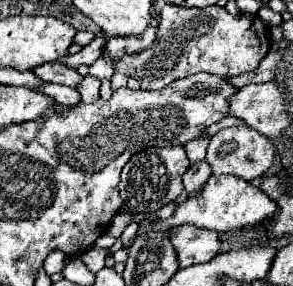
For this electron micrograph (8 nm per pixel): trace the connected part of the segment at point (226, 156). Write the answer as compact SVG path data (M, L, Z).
M248 126L222 128L216 136L210 138L210 146L206 152L206 160L210 162L214 176L232 174L232 176L238 176L242 180L252 180L252 178L262 176L272 166L274 156L276 156L274 144L266 136L258 134L256 130L252 130Z

